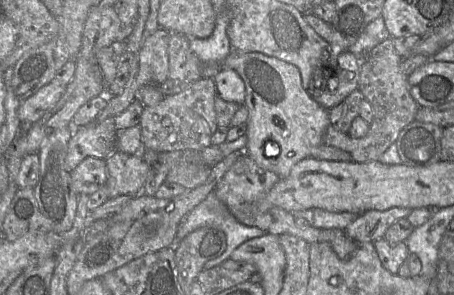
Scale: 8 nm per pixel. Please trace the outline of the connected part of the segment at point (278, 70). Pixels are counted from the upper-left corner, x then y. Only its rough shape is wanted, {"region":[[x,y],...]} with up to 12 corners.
{"region":[[232,50],[245,153],[286,178],[323,144],[329,114],[299,69]]}

